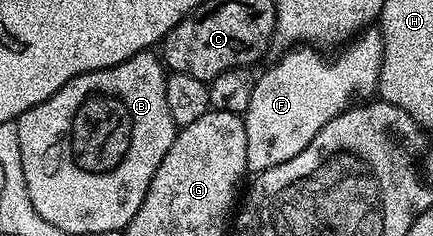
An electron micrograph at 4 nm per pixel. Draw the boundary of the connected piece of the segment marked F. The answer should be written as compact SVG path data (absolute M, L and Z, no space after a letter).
M371 25L354 36L349 45L343 46L339 55L329 59L321 55L321 50L310 45L298 45L287 50L283 59L278 59L263 75L259 74L254 81L252 101L244 113L248 149L246 150L246 166L251 172L267 171L284 161L292 161L300 149L304 149L328 125L332 117L344 113L355 102L354 94L370 97L378 90L380 65L382 64L382 33L377 26Z

